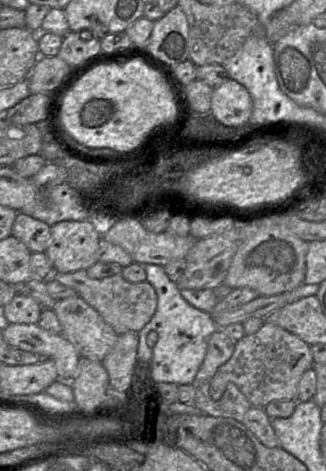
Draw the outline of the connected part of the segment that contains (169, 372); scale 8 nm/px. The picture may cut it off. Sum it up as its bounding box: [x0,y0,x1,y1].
[137,264,219,385]

